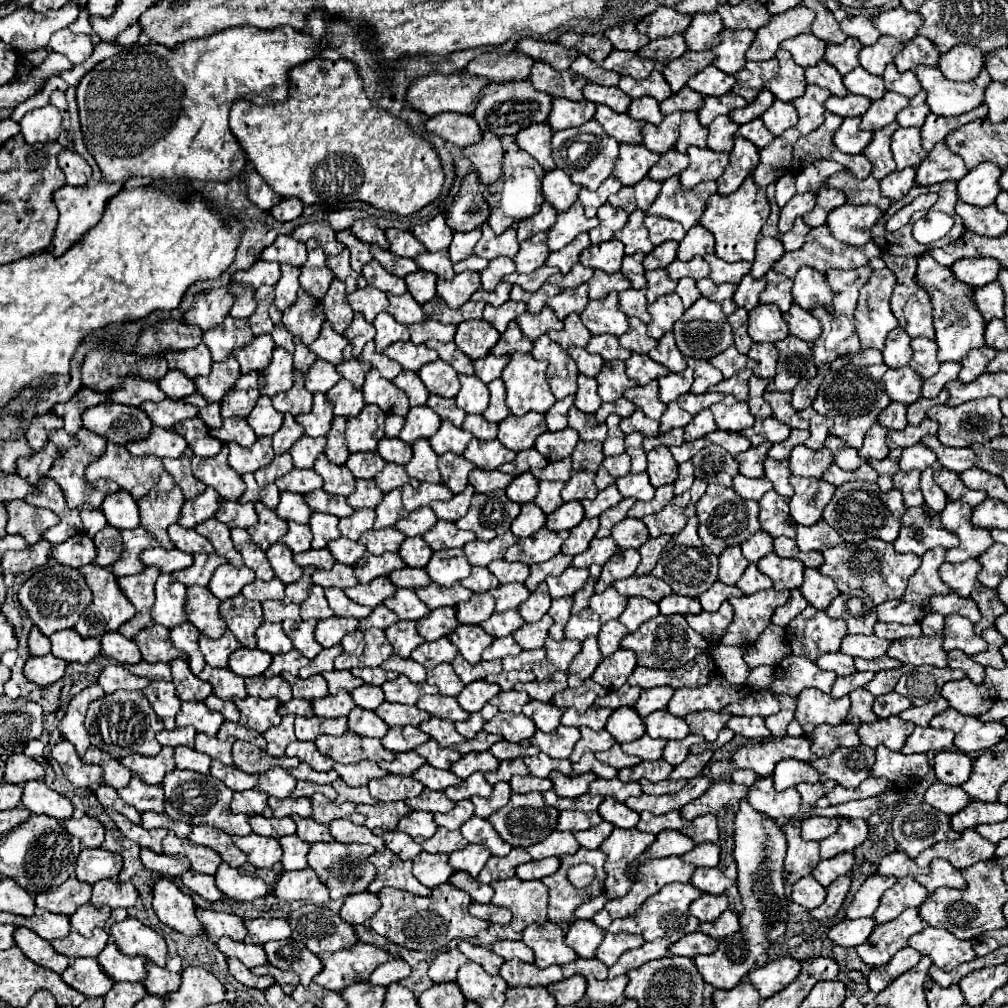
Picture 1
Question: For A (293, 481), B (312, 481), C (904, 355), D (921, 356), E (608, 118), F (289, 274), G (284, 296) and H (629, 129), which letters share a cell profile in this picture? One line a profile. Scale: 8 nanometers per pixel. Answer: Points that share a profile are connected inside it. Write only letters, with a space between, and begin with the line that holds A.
A B
C
D
E H
F G

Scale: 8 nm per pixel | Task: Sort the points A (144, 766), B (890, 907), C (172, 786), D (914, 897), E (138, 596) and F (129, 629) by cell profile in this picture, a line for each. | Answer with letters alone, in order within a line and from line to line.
A
B D
C
E F

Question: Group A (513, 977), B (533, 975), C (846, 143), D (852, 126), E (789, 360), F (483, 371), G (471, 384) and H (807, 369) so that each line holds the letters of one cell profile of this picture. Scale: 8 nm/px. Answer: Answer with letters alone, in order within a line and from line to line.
A B
C D
E H
F
G

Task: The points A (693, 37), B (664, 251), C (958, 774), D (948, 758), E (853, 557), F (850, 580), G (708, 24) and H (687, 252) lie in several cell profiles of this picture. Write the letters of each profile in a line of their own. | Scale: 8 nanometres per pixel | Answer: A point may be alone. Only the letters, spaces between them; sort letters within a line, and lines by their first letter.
A G
B
C D
E F
H

